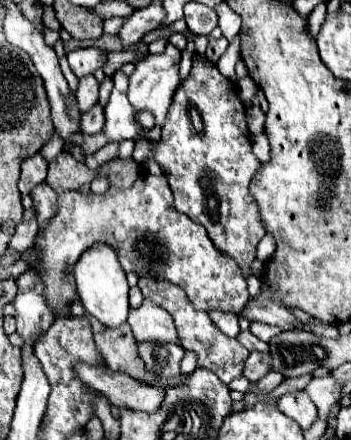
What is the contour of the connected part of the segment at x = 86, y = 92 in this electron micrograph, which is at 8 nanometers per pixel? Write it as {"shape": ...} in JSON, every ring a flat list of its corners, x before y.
{"shape":[[94,76,80,78,78,90,76,90,76,100,78,100,78,106,82,108,82,112,90,110,98,102,98,88,100,88,100,84,96,82]]}

